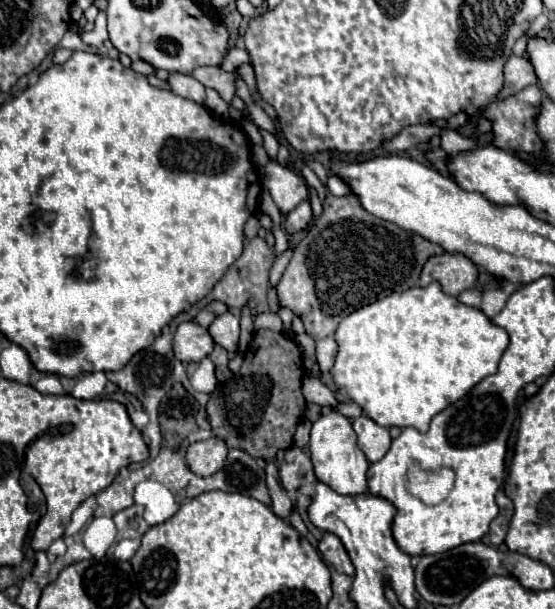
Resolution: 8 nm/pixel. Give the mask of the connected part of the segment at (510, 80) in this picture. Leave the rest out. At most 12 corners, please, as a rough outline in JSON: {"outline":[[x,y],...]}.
{"outline":[[517,55],[505,63],[505,83],[497,99],[537,83],[533,65]]}

